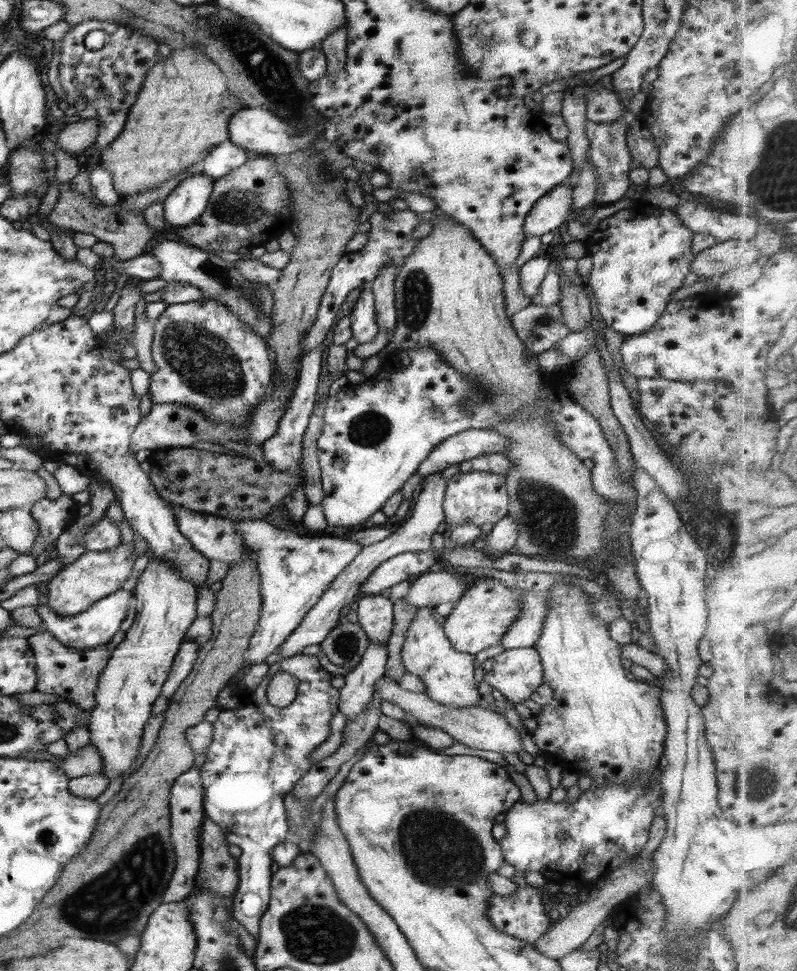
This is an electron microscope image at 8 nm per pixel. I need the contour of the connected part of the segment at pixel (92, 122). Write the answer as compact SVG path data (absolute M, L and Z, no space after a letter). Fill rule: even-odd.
M90 118L68 124L66 128L60 129L60 134L56 136L56 143L51 147L72 154L92 146L99 132L99 122L100 120L96 118Z

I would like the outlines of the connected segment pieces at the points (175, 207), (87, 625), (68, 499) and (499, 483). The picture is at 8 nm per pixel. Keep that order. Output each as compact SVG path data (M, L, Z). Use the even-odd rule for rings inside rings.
M200 174L186 178L180 182L179 186L170 192L170 195L163 201L164 220L166 220L167 231L172 234L176 228L184 228L186 224L192 224L206 211L214 179Z
M118 589L118 592L97 600L91 608L77 616L56 615L47 605L37 606L36 610L43 621L46 634L55 637L64 647L75 650L92 649L106 645L119 632L133 596L132 590Z
M64 492L56 500L44 497L38 500L38 503L34 503L29 510L38 522L38 537L34 541L30 555L36 559L50 548L49 560L59 556L54 549L54 542L67 529L66 526L78 518L78 508L72 495Z
M491 472L456 473L447 482L443 507L444 521L450 528L462 523L472 523L479 527L484 523L494 525L506 517L510 509L506 478Z

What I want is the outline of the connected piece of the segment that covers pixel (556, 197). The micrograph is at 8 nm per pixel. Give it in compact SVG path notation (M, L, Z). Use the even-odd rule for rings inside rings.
M566 181L534 204L524 219L526 238L557 232L563 226L570 211L573 213L571 210L573 190L574 186Z

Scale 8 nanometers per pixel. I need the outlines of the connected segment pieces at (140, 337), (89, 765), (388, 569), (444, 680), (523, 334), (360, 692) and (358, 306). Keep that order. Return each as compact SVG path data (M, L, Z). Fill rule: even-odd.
M142 296L140 301L136 303L136 325L133 325L134 337L132 337L131 344L134 345L136 350L136 358L140 362L140 368L152 374L158 370L156 364L154 364L154 360L152 360L151 354L156 319L146 319L146 317L144 317L144 310L146 310L146 300L144 300L144 296Z
M92 744L84 746L77 752L70 752L66 757L53 756L48 752L36 754L28 754L26 752L20 758L54 762L70 779L78 778L79 776L102 774L102 758L100 758L98 750Z
M405 552L394 556L374 569L360 585L359 596L385 594L391 586L427 573L438 560L434 552Z
M433 608L418 610L405 635L401 649L402 664L407 673L418 676L424 682L426 694L436 703L448 707L480 705L478 684L474 679L474 655L457 652L447 640L443 627L437 622Z
M560 304L526 305L521 311L511 316L511 321L520 340L533 354L540 354L552 349L571 330L564 324Z
M370 639L370 646L362 655L360 662L354 670L346 674L346 684L339 691L339 709L347 720L356 720L362 712L366 712L368 704L372 702L372 694L374 694L376 682L382 679L386 673L386 663L388 662L387 648L378 645Z
M364 284L357 291L354 304L347 313L352 318L352 338L359 345L372 342L378 336L381 330L376 322L375 298L370 284Z

